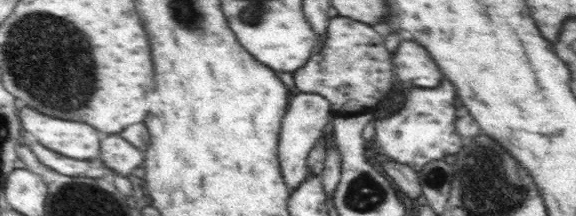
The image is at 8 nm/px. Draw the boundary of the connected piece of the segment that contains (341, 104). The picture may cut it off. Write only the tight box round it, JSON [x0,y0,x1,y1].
[292,16,393,116]

